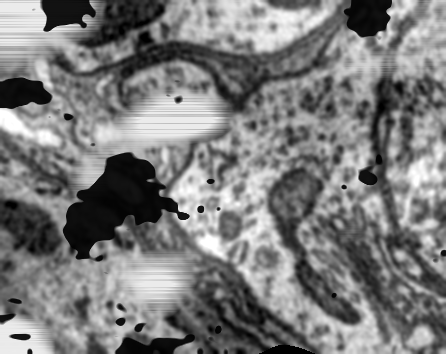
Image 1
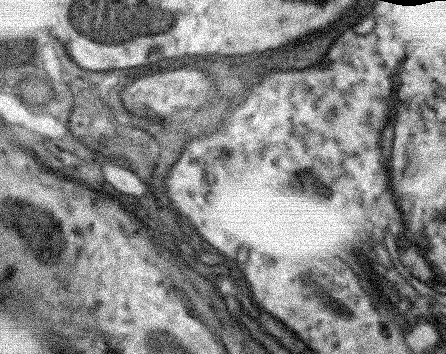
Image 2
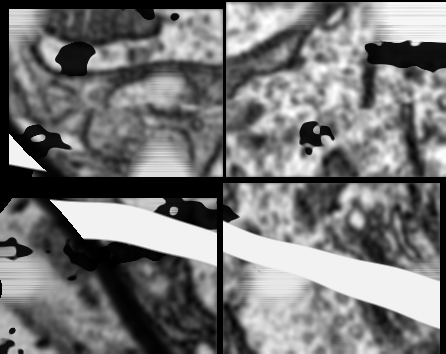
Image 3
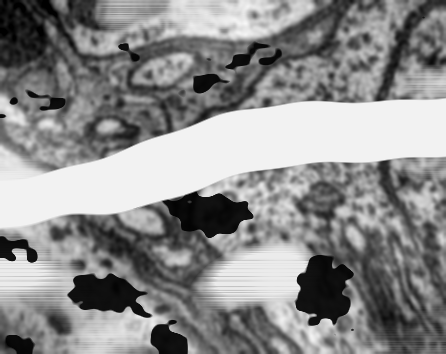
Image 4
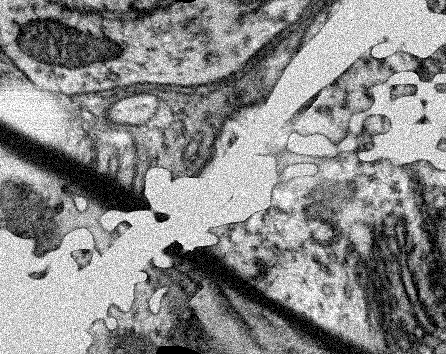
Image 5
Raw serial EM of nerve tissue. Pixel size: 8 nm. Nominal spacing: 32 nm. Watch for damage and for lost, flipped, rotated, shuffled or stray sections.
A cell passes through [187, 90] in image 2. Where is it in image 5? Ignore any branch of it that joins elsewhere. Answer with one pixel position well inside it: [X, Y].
[134, 110]

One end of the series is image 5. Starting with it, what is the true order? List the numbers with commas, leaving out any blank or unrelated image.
5, 4, 3, 2, 1

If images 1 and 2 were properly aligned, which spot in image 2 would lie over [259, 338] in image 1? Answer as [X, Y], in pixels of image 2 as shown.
[256, 332]

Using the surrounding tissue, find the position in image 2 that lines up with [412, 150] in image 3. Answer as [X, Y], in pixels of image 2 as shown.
[391, 179]

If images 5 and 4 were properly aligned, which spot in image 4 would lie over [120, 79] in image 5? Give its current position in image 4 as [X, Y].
[157, 35]

